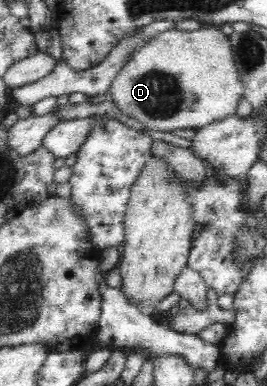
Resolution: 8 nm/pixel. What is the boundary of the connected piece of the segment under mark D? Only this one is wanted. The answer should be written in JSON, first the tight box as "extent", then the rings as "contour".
{"extent":[109,25,244,132],"contour":[[[202,25],[198,30],[168,30],[156,34],[140,46],[134,47],[120,70],[114,75],[109,88],[109,98],[117,108],[130,118],[136,118],[149,132],[199,129],[226,115],[234,114],[244,89],[237,73],[229,37],[219,26]]]}

